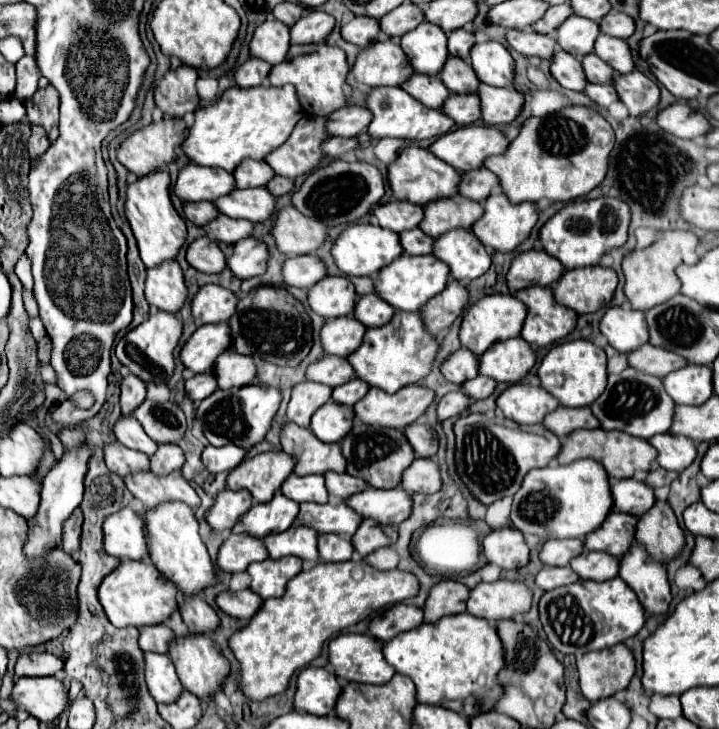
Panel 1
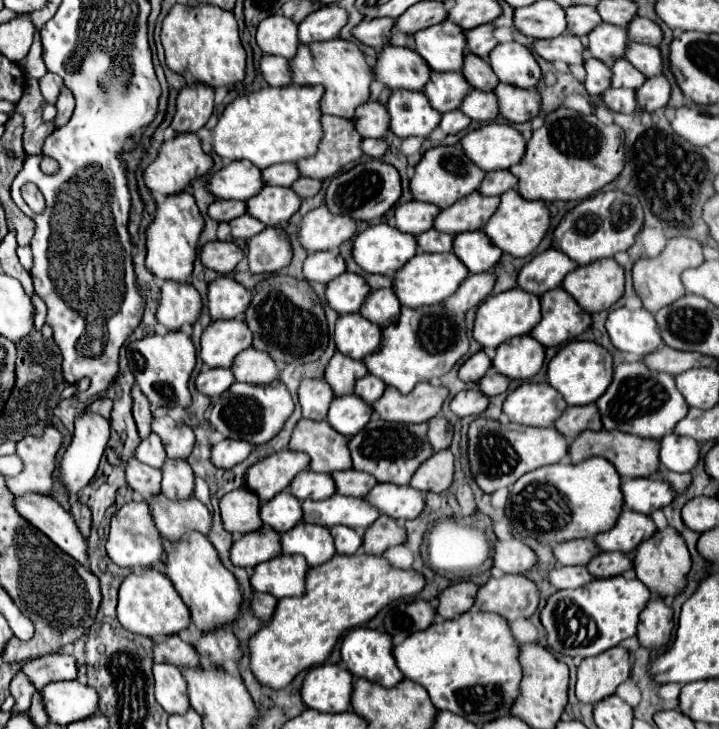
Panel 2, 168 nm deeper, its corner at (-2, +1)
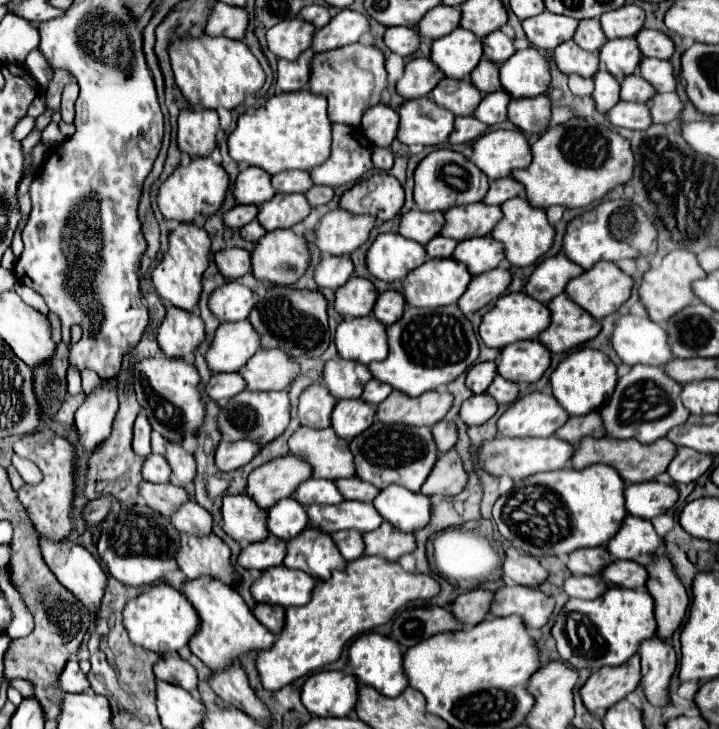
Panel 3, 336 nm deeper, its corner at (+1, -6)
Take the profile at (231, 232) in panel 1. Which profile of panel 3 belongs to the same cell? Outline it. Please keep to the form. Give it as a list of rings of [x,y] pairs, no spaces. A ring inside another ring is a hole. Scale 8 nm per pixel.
[[[253,220],[253,222],[249,222],[249,224],[245,224],[241,230],[241,238],[243,240],[249,240],[249,242],[257,242],[263,234],[265,234],[265,228],[257,222],[257,220]]]

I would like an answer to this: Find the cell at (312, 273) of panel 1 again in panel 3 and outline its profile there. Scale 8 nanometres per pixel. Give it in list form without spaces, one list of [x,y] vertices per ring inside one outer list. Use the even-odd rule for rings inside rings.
[[[323,256],[315,266],[315,282],[319,288],[337,290],[353,274],[353,264],[349,256]]]

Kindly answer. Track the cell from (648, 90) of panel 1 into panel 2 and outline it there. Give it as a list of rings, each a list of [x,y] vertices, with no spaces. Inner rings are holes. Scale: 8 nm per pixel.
[[[652,77],[646,79],[646,83],[636,89],[636,97],[638,97],[638,105],[642,111],[656,111],[668,105],[670,99],[670,83],[666,77]]]

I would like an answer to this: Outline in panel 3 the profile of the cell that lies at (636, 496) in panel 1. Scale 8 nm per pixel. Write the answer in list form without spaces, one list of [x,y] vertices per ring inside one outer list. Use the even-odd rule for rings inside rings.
[[[639,482],[625,488],[627,512],[645,520],[651,520],[659,514],[665,514],[679,498],[675,486],[659,482]]]

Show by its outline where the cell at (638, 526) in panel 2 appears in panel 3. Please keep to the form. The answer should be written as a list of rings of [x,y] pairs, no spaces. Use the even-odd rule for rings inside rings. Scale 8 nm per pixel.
[[[627,514],[621,530],[609,540],[607,550],[613,558],[635,560],[641,554],[655,554],[659,544],[661,538],[649,520]]]

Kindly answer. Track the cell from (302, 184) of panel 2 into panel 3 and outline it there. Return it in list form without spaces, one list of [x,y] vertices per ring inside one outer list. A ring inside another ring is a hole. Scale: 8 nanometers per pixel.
[[[311,186],[305,194],[307,202],[315,208],[315,206],[321,206],[321,204],[327,204],[331,198],[333,198],[333,188],[331,186]]]

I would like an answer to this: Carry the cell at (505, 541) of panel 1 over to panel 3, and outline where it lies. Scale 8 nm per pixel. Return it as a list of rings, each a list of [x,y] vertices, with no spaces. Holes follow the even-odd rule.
[[[529,554],[507,556],[503,562],[503,574],[521,586],[539,586],[547,578],[547,570]]]

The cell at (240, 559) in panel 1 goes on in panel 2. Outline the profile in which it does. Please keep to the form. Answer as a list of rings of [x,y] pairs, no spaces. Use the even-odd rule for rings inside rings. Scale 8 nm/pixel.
[[[264,525],[258,531],[252,531],[248,535],[242,535],[238,541],[234,541],[230,559],[236,567],[252,569],[258,563],[270,561],[272,557],[278,557],[282,553],[280,549],[280,533]]]

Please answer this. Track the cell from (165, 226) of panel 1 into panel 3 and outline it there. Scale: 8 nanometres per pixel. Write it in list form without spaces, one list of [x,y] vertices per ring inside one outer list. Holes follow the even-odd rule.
[[[179,222],[177,228],[169,234],[169,250],[165,252],[163,260],[151,272],[151,280],[155,290],[161,298],[175,304],[183,310],[195,310],[195,304],[201,294],[201,276],[207,268],[207,254],[209,254],[209,234],[195,222]]]

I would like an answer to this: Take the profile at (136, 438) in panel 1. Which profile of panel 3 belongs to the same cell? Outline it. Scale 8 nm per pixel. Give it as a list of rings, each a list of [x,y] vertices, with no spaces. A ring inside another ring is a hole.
[[[149,454],[143,464],[143,478],[149,482],[169,482],[169,464],[161,454]]]

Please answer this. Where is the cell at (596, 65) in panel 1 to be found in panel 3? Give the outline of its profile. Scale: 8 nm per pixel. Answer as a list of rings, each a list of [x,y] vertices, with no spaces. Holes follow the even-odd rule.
[[[639,74],[625,76],[621,82],[621,100],[631,102],[649,102],[655,96],[655,88],[643,80]]]

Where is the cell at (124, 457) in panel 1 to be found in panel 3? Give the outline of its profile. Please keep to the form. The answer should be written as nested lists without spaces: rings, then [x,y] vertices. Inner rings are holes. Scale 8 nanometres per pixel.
[[[147,480],[139,484],[139,496],[145,500],[149,508],[165,516],[169,516],[173,508],[177,508],[181,502],[189,500],[189,494],[185,492],[185,488],[179,488],[173,484],[153,484]]]

